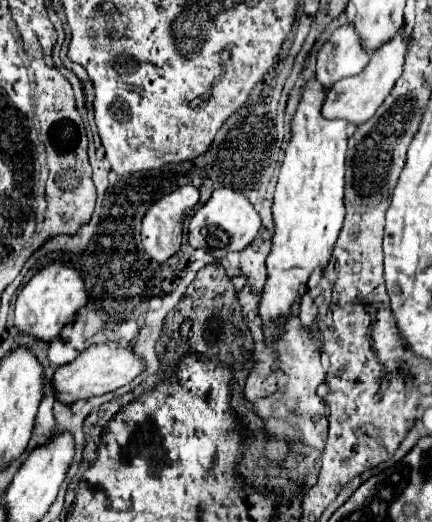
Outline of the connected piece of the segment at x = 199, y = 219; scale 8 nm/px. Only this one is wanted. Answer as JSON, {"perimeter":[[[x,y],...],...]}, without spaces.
{"perimeter":[[[218,188],[212,192],[210,200],[196,210],[196,214],[190,220],[188,226],[188,242],[192,248],[202,248],[206,252],[234,252],[234,250],[244,250],[258,234],[260,230],[260,216],[250,204],[246,196],[240,192],[234,192],[230,188]]]}

